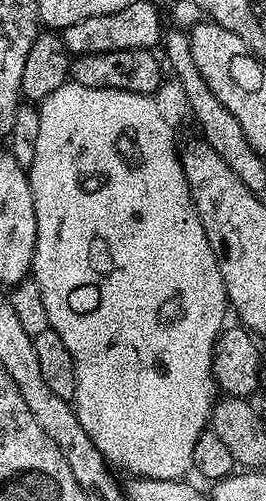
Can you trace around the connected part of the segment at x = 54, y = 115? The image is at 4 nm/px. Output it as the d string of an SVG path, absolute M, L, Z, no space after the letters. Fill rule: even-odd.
M66 82L59 89L49 94L48 97L45 97L38 105L38 109L41 127L37 129L37 150L33 150L33 162L29 169L29 179L31 181L31 189L33 190L33 206L37 214L37 242L35 243L35 253L31 259L31 272L33 273L35 283L40 288L41 299L45 304L45 314L48 315L51 329L57 334L61 334L61 342L65 342L65 347L69 350L69 354L73 354L75 359L75 369L77 370L77 390L75 391L75 399L73 401L75 413L81 422L81 426L85 426L85 434L89 434L89 438L93 438L93 446L97 446L97 450L101 450L101 454L107 459L107 463L116 469L124 468L125 471L131 472L127 474L130 474L132 477L144 476L154 480L184 479L188 475L186 472L190 473L192 471L195 462L193 458L193 446L200 434L208 427L211 419L211 410L217 399L215 374L213 372L213 354L215 353L217 338L225 327L223 319L226 318L227 312L229 316L229 305L225 282L221 278L221 270L217 266L217 258L209 246L209 238L205 238L205 230L201 226L201 218L197 214L195 203L191 197L191 187L183 173L183 161L180 153L177 151L177 144L175 148L175 132L171 129L171 124L167 121L166 114L159 109L159 104L155 101L155 98L142 96L136 92L126 92L125 90L90 88L89 86L81 86L74 82Z

